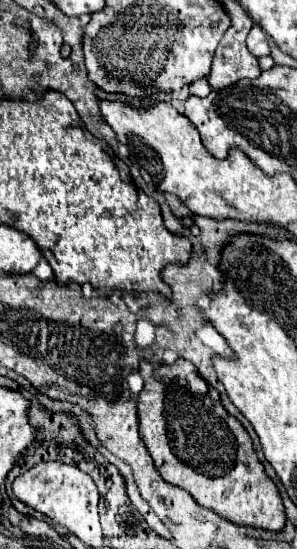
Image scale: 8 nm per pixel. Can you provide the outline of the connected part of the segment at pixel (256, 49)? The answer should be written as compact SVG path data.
M253 25L253 29L247 35L247 47L255 57L265 57L269 55L269 41L267 41L267 33L259 27Z

